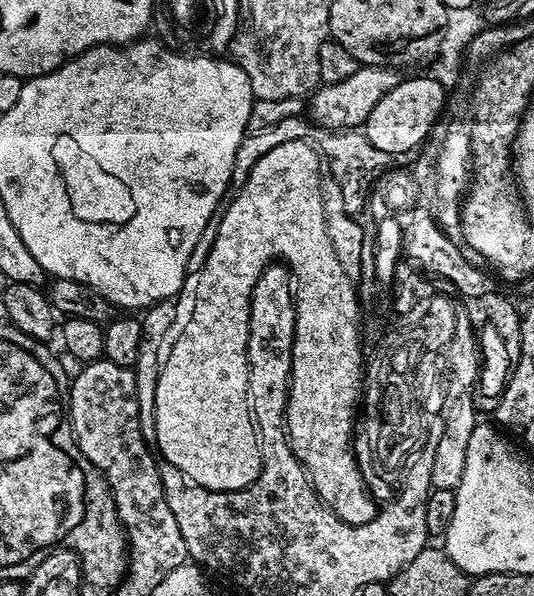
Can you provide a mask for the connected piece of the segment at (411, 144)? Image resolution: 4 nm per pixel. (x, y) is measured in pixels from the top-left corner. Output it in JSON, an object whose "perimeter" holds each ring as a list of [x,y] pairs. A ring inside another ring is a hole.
{"perimeter":[[[411,77],[400,80],[393,91],[383,96],[367,116],[365,134],[369,143],[390,155],[407,153],[423,140],[427,141],[431,129],[444,112],[445,88],[431,77]]]}

